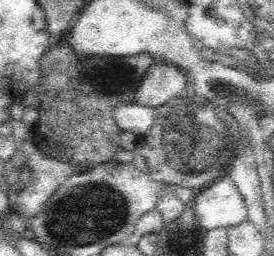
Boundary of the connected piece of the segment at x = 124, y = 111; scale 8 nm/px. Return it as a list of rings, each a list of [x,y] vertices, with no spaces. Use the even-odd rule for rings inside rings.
[[[127,103],[115,109],[113,119],[121,131],[131,131],[137,137],[141,137],[153,125],[155,112],[154,108],[146,105]]]

